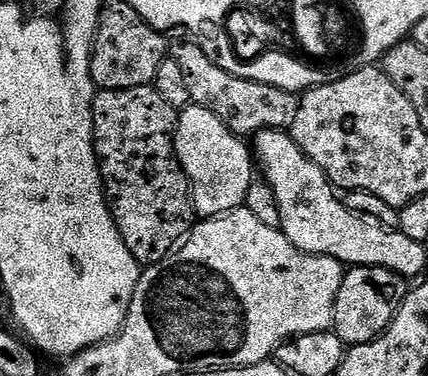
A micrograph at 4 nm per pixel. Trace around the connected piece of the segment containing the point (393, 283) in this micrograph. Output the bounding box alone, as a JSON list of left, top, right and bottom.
[333,265,408,347]

